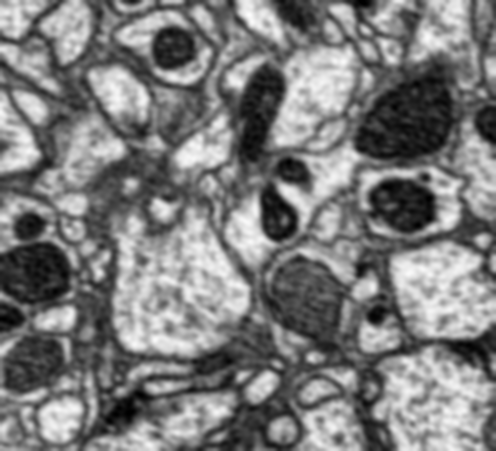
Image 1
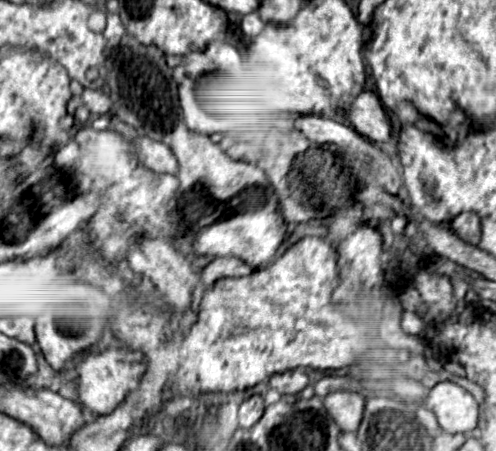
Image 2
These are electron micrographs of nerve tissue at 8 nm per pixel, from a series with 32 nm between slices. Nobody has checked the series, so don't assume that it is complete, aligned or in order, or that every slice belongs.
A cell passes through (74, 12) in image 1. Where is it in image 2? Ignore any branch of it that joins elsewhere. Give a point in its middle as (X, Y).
(52, 418)

